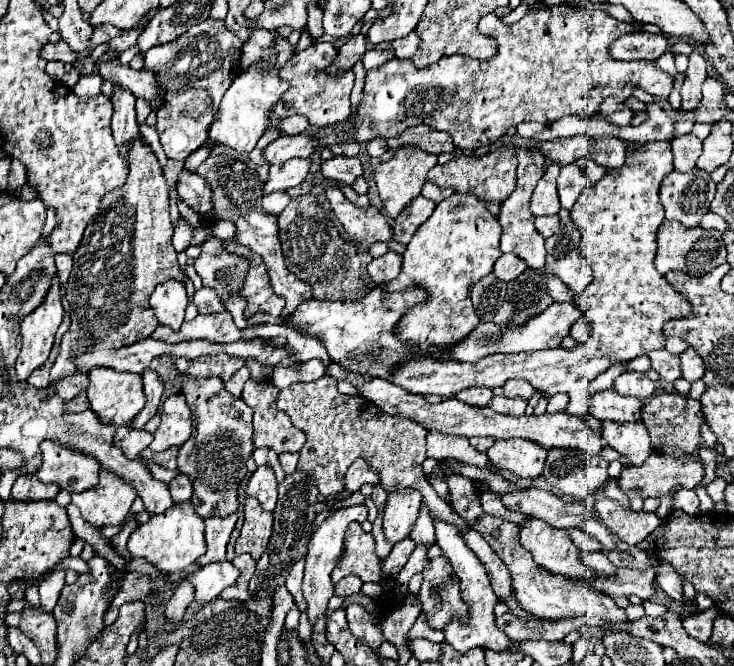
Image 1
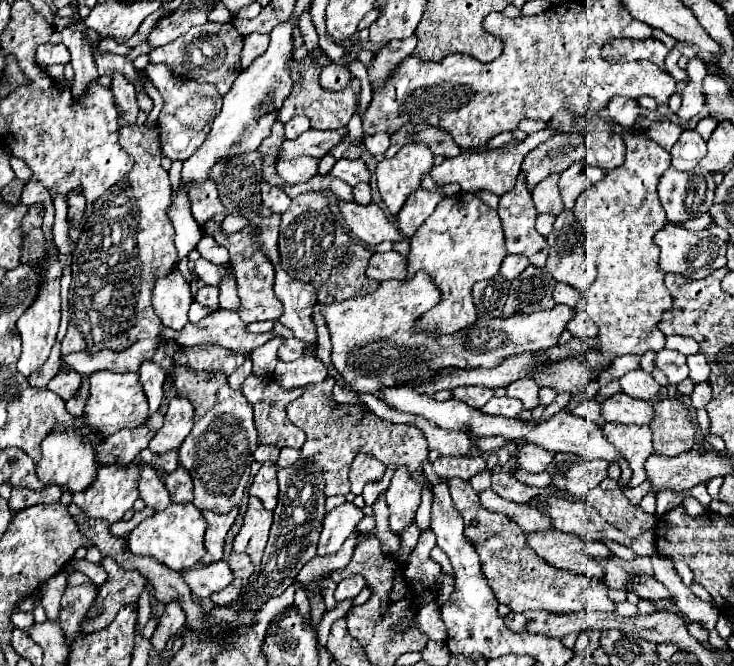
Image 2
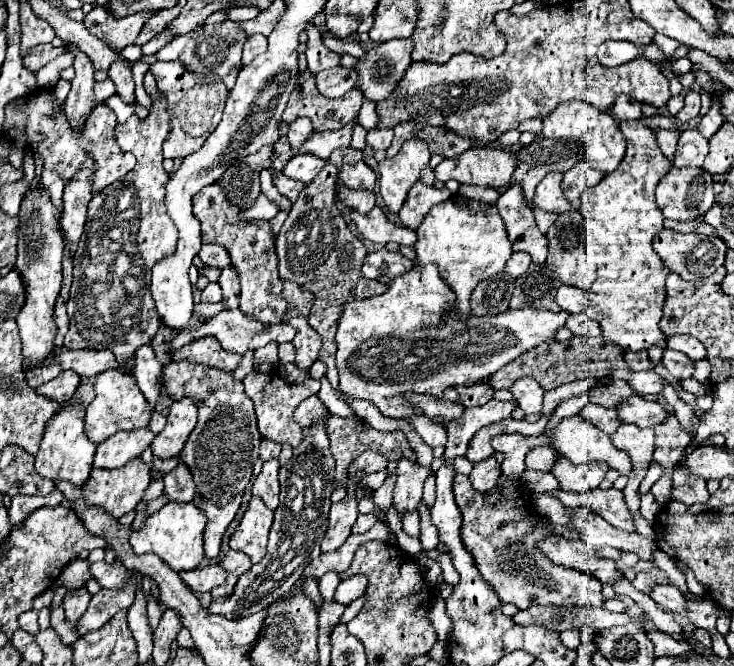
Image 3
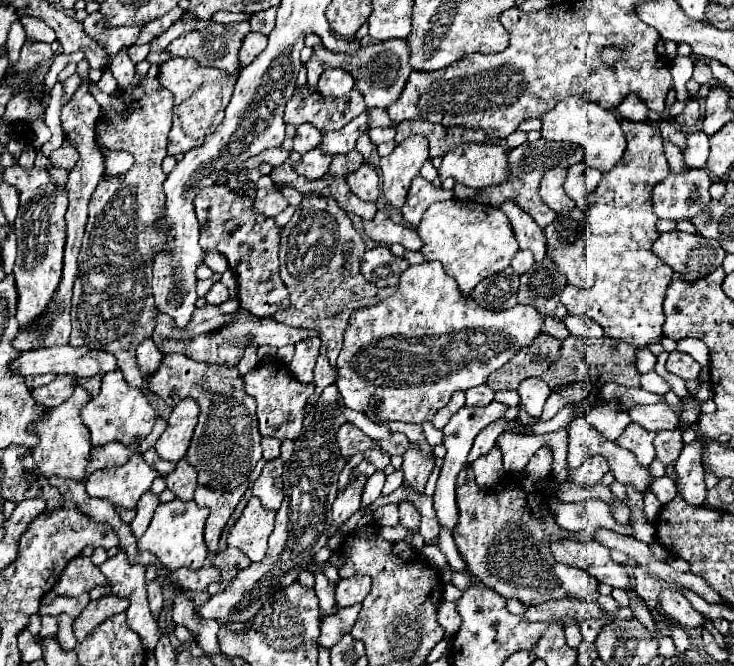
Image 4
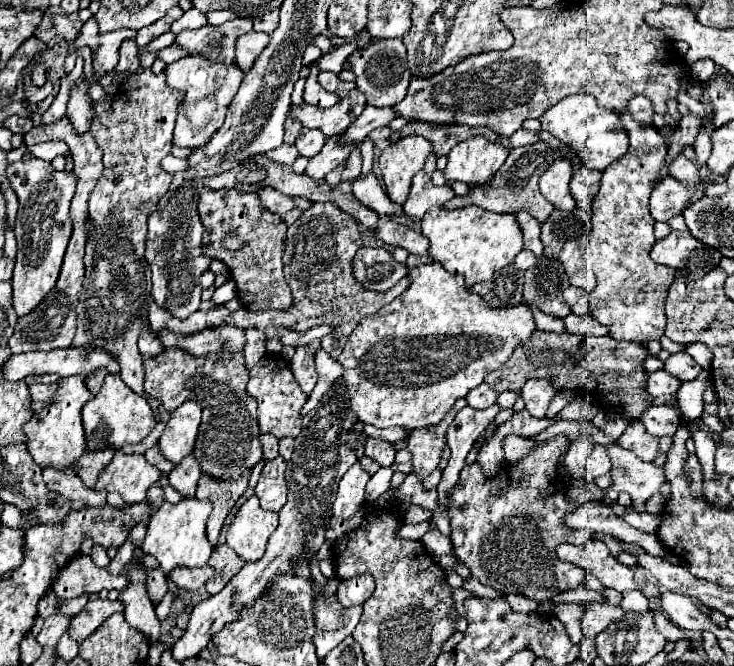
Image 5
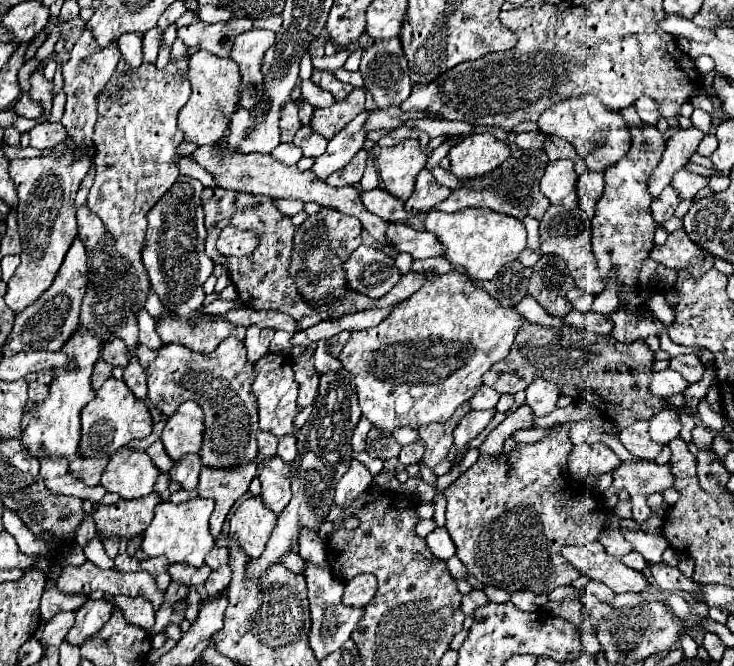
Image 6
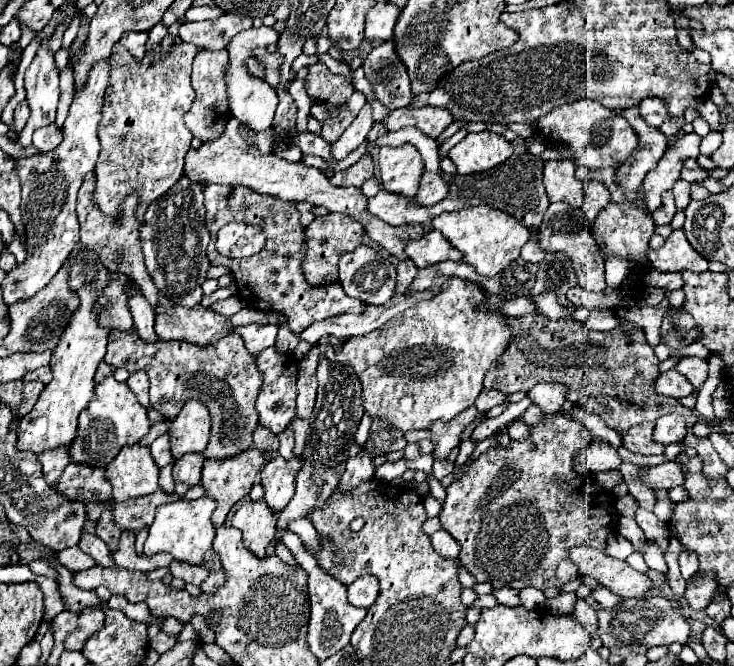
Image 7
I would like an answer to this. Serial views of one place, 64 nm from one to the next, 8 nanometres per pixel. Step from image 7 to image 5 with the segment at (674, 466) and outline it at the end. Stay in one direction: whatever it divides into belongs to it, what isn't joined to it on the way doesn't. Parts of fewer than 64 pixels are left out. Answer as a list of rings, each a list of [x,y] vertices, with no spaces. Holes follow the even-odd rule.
[[[618,444],[606,446],[612,456],[612,484],[607,489],[603,503],[611,506],[617,502],[620,492],[628,492],[632,496],[634,512],[646,512],[646,500],[660,492],[660,486],[666,482],[666,474],[662,466],[654,462],[644,462],[628,450],[622,450]]]

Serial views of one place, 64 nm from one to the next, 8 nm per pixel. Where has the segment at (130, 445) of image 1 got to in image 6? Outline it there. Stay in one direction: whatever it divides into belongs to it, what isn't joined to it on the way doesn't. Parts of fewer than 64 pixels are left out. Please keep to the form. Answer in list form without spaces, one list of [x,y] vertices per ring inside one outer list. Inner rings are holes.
[[[76,456],[76,458],[70,460],[68,472],[74,478],[82,480],[86,486],[98,486],[100,484],[100,476],[106,470],[106,464],[108,464],[108,460],[96,460],[96,458]]]

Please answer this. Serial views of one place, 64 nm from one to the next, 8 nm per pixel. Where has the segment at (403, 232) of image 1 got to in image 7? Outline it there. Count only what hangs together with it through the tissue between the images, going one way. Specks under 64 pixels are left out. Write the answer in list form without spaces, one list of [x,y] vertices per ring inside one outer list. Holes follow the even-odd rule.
[[[424,172],[420,190],[416,194],[416,202],[424,204],[424,206],[432,206],[432,204],[438,204],[440,200],[444,200],[446,194],[448,194],[448,184],[442,180],[442,176],[434,174],[434,172]]]

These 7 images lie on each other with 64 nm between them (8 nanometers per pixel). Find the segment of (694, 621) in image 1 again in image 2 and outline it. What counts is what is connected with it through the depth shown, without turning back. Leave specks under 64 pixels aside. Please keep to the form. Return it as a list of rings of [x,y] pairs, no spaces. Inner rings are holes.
[[[690,622],[690,624],[688,624],[688,632],[690,632],[700,644],[706,644],[706,642],[708,642],[708,630],[706,630],[702,624]]]

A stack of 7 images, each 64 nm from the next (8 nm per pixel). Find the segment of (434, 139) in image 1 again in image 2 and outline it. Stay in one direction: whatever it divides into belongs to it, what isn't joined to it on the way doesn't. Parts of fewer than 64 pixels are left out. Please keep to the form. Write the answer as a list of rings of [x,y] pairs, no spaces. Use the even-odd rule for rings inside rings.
[[[406,124],[398,132],[392,134],[390,138],[390,148],[386,150],[386,158],[392,158],[404,144],[408,142],[424,142],[432,154],[442,154],[444,158],[454,158],[462,152],[462,148],[448,136],[446,130],[436,130],[434,126],[428,124]]]

